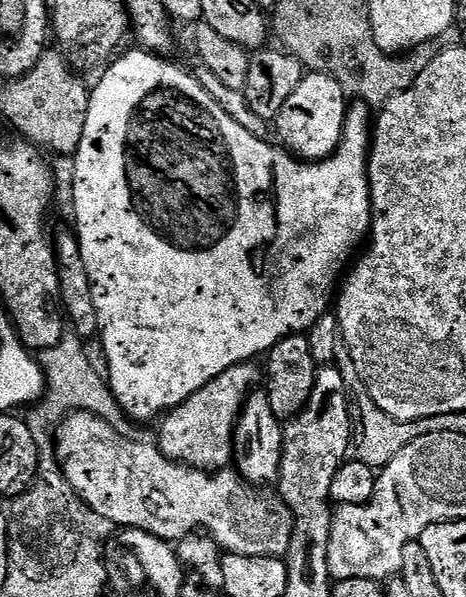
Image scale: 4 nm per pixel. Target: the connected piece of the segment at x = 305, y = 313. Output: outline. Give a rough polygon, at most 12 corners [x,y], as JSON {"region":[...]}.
{"region":[[117,55],[72,212],[155,421],[307,333],[372,227],[374,116],[305,162]]}

